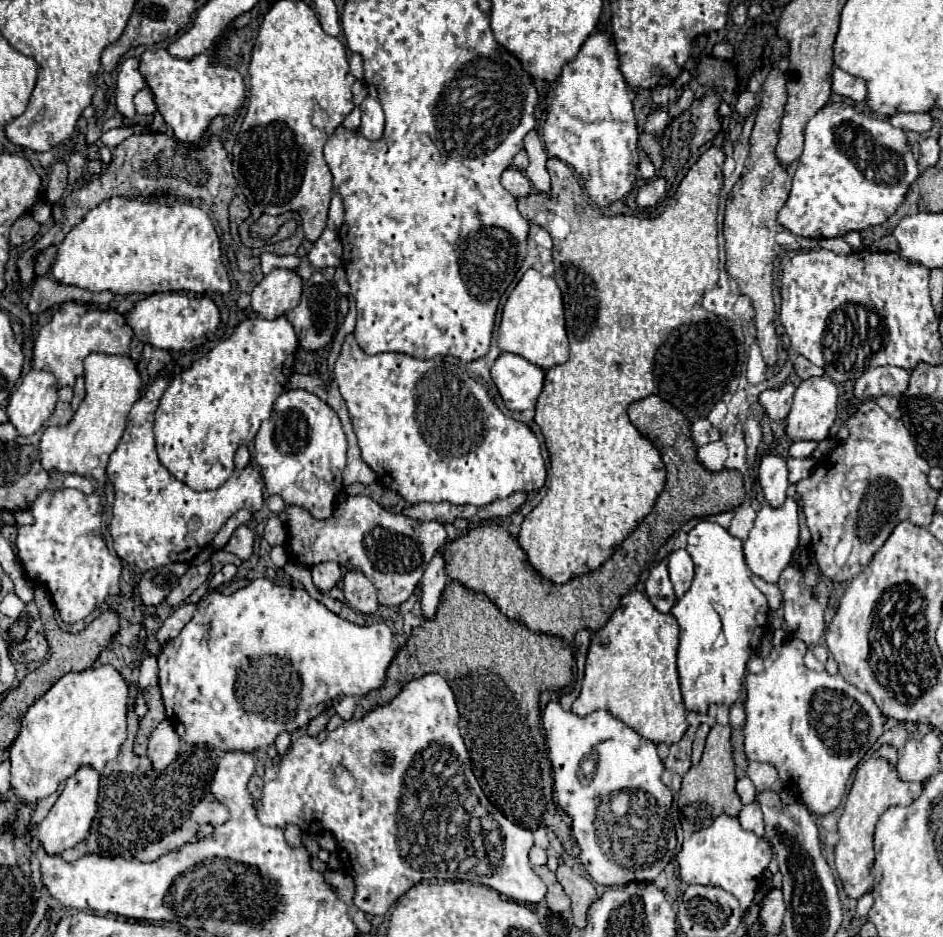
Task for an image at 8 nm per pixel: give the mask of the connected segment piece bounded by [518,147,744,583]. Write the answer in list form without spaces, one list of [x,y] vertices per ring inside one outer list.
[[[710,147],[708,151],[704,151],[700,155],[700,159],[694,163],[694,167],[686,173],[686,177],[682,179],[682,183],[676,189],[676,197],[670,199],[670,203],[666,205],[666,209],[654,217],[654,219],[638,219],[638,217],[630,217],[630,215],[604,215],[600,209],[592,207],[584,195],[582,185],[578,183],[574,171],[560,159],[550,157],[546,161],[546,169],[550,173],[552,179],[552,191],[546,197],[536,193],[535,197],[520,197],[518,199],[518,211],[524,219],[528,219],[530,223],[536,223],[540,227],[544,227],[552,239],[554,239],[554,265],[556,265],[556,273],[554,279],[562,289],[562,297],[564,297],[564,309],[566,309],[566,331],[568,331],[568,339],[570,339],[570,359],[562,365],[554,365],[552,369],[546,371],[546,379],[544,379],[544,389],[542,395],[536,403],[536,423],[542,429],[542,435],[546,439],[546,447],[550,451],[550,461],[552,461],[552,479],[550,479],[550,487],[544,495],[544,499],[524,517],[518,541],[522,545],[522,549],[528,553],[528,559],[532,563],[532,567],[544,577],[550,579],[554,583],[566,583],[578,575],[596,571],[612,553],[614,549],[634,531],[634,527],[652,511],[658,495],[664,489],[664,481],[666,481],[666,467],[662,463],[662,457],[658,453],[658,449],[638,433],[638,429],[630,423],[628,419],[628,405],[644,399],[648,395],[660,395],[662,399],[670,401],[674,407],[678,407],[688,419],[702,419],[710,413],[710,409],[724,399],[724,395],[728,393],[728,383],[740,375],[740,367],[744,363],[744,335],[742,335],[742,327],[734,327],[730,321],[716,317],[714,313],[708,313],[702,307],[702,295],[706,289],[712,289],[718,283],[718,229],[716,229],[716,213],[718,213],[718,195],[722,189],[722,163],[724,163],[724,151],[720,147]]]

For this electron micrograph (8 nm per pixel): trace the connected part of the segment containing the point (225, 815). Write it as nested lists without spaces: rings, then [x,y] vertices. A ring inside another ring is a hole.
[[[210,799],[200,801],[200,805],[196,805],[196,809],[192,809],[190,819],[194,819],[200,825],[222,825],[230,819],[230,811],[226,805],[222,805],[220,801],[214,799],[214,803]]]

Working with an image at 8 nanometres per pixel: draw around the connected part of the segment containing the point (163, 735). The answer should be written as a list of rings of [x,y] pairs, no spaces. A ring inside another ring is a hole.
[[[168,719],[160,721],[156,729],[152,731],[150,743],[148,743],[148,757],[154,765],[154,769],[166,769],[176,757],[180,749],[180,737],[174,731],[172,723]]]

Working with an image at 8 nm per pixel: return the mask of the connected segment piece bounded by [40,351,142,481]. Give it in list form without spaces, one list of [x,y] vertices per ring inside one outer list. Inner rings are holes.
[[[90,353],[84,359],[86,375],[86,397],[74,413],[72,421],[64,427],[46,427],[40,453],[44,469],[60,469],[62,473],[78,473],[82,477],[92,477],[96,481],[106,479],[108,457],[116,449],[132,405],[140,397],[140,371],[138,363],[128,355],[108,355]]]

